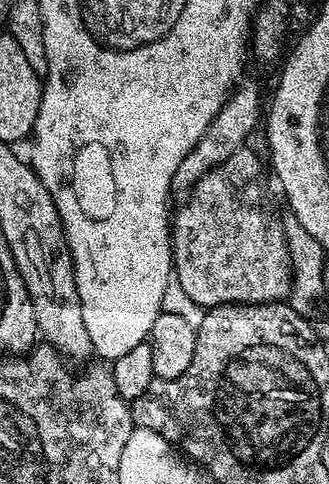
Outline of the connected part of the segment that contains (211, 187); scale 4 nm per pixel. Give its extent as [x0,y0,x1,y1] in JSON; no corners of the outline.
[170,146,292,309]

